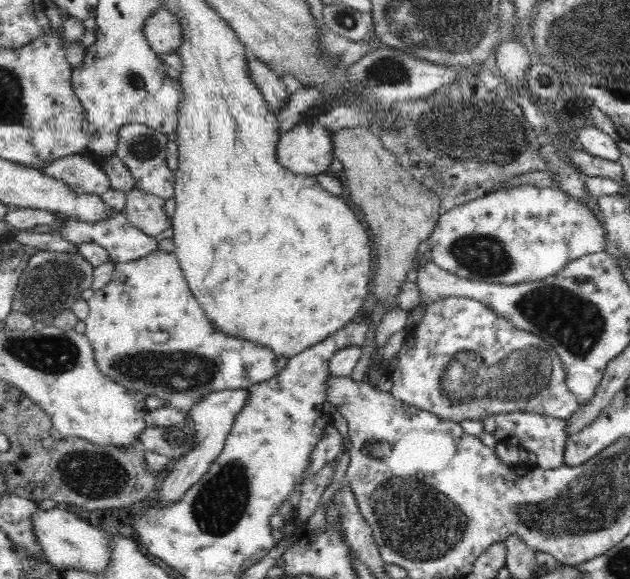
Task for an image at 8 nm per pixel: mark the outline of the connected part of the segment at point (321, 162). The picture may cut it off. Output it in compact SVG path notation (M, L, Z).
M321 125L294 126L280 136L276 159L298 175L323 173L335 158L331 135L332 131Z

